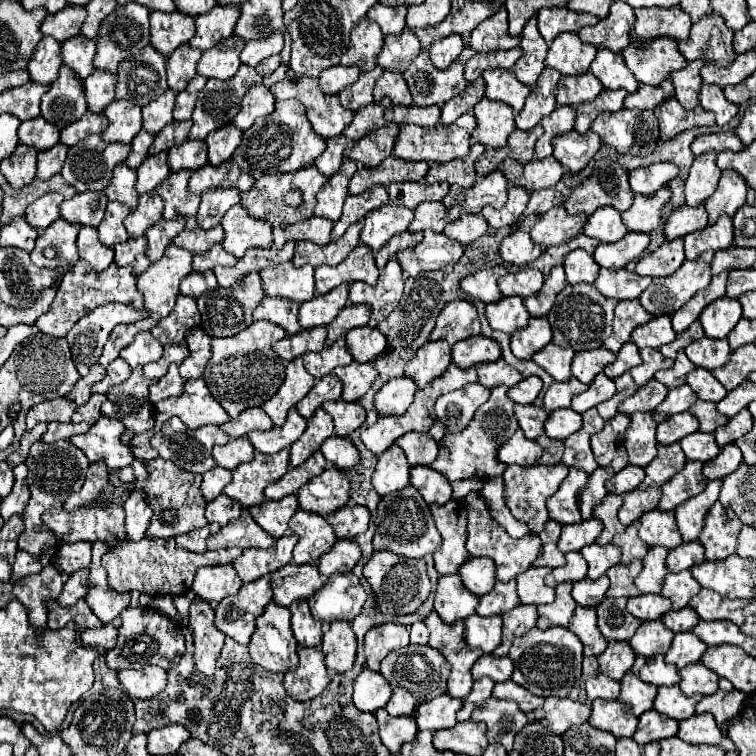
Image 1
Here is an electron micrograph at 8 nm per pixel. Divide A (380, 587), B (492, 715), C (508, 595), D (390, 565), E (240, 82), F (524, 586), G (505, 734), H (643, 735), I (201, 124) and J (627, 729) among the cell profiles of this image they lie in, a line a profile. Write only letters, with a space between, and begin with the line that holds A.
A D
B G
C
E I
F
H
J

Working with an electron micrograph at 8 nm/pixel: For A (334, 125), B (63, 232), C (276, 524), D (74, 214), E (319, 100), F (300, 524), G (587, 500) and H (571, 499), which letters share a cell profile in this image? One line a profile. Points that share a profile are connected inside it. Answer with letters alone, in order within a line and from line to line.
A E
B
C
D
F
G
H

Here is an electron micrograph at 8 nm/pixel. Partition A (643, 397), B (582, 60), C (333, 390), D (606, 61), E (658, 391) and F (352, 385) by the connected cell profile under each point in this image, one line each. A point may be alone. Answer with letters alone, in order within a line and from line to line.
A E
B
C
D
F

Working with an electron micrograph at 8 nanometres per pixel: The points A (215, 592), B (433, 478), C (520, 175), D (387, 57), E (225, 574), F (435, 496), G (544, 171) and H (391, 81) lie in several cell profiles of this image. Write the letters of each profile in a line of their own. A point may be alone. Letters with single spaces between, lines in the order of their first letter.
A E
B F
C G
D
H

